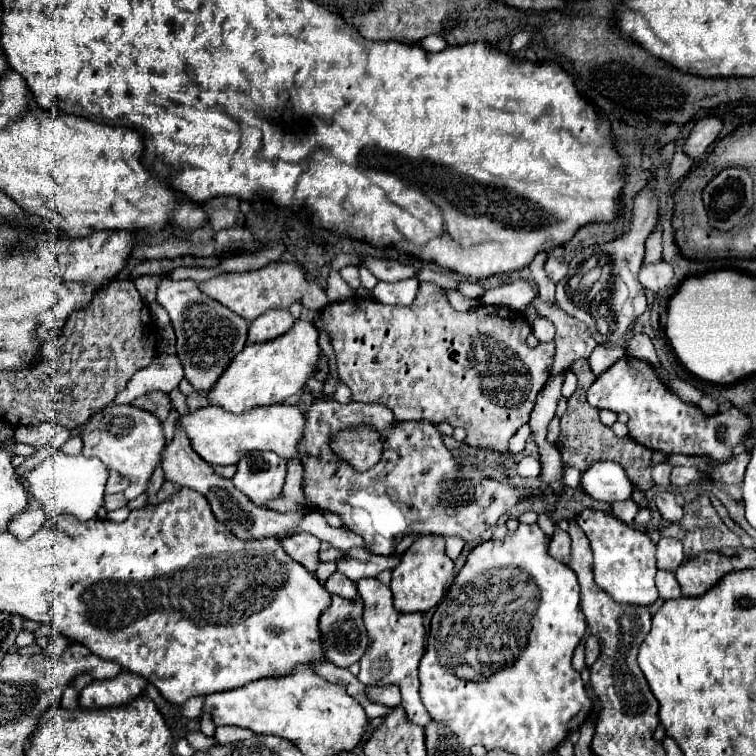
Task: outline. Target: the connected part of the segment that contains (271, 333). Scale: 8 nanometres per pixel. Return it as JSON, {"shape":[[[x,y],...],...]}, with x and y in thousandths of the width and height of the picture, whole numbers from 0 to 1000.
{"shape":[[[358,410],[343,421],[337,421],[329,429],[329,444],[327,452],[337,455],[337,452],[353,452],[361,447],[369,447],[372,442],[382,439],[388,431],[388,418],[382,415],[382,410]]]}

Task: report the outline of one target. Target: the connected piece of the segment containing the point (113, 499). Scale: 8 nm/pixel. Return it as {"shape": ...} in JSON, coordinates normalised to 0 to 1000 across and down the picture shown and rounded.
{"shape":[[[163,653],[139,656],[139,675],[155,675],[155,672],[163,672],[163,669],[168,669],[168,659]]]}

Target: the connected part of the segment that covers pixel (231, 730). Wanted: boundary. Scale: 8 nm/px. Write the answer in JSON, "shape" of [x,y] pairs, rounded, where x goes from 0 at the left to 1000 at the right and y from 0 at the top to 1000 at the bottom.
{"shape":[[[290,960],[284,968],[284,979],[290,984],[300,984],[300,981],[313,981],[313,979],[327,979],[332,976],[335,968],[332,966],[321,966],[316,960]]]}

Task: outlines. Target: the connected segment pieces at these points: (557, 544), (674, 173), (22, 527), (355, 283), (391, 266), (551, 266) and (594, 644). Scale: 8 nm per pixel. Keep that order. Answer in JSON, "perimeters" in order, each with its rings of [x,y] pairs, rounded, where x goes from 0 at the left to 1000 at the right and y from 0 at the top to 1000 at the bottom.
{"perimeters":[[[[737,698],[734,709],[729,712],[729,720],[726,720],[726,733],[739,743],[753,746],[753,720],[755,720],[753,706]]],[[[901,198],[893,201],[893,206],[890,206],[890,212],[888,212],[885,222],[882,222],[882,238],[885,238],[888,243],[893,243],[896,238],[901,238],[901,235],[911,228],[914,217],[917,217],[917,214],[914,214],[914,209],[911,209],[909,204],[903,204]]],[[[38,672],[30,680],[20,683],[20,688],[12,690],[9,704],[15,704],[22,714],[36,714],[41,706],[46,706],[57,693],[62,690],[54,672]]],[[[456,352],[454,357],[451,357],[451,365],[454,365],[454,370],[464,378],[464,381],[475,381],[478,378],[478,368],[475,368],[475,357],[472,357],[472,352]]],[[[485,339],[483,341],[483,352],[507,373],[525,373],[525,370],[536,370],[536,368],[546,368],[552,365],[552,354],[541,352],[541,349],[530,349],[528,344],[517,344],[517,341],[496,341],[496,339]]],[[[729,336],[729,339],[724,341],[721,360],[724,360],[724,365],[726,365],[731,373],[739,373],[739,370],[742,370],[742,368],[750,362],[750,347]]],[[[776,839],[774,841],[774,878],[782,881],[792,868],[792,849],[784,839]]]]}

